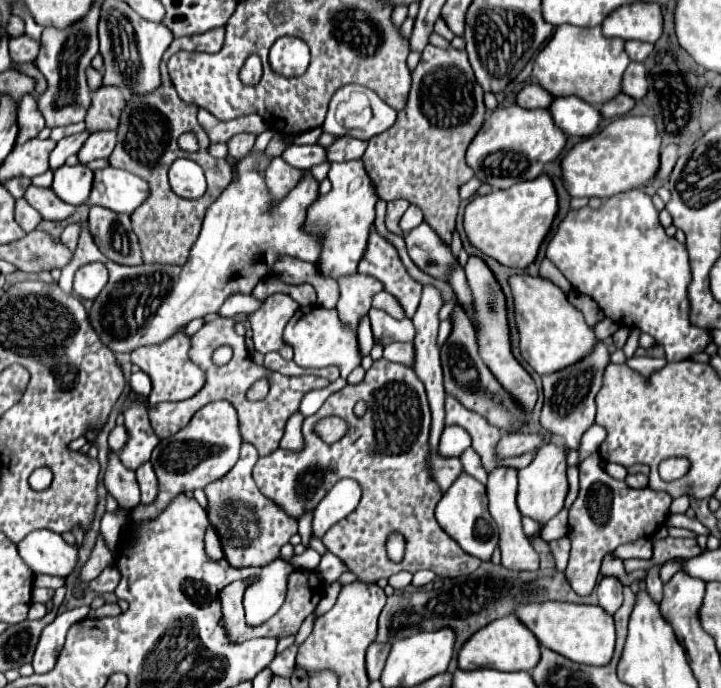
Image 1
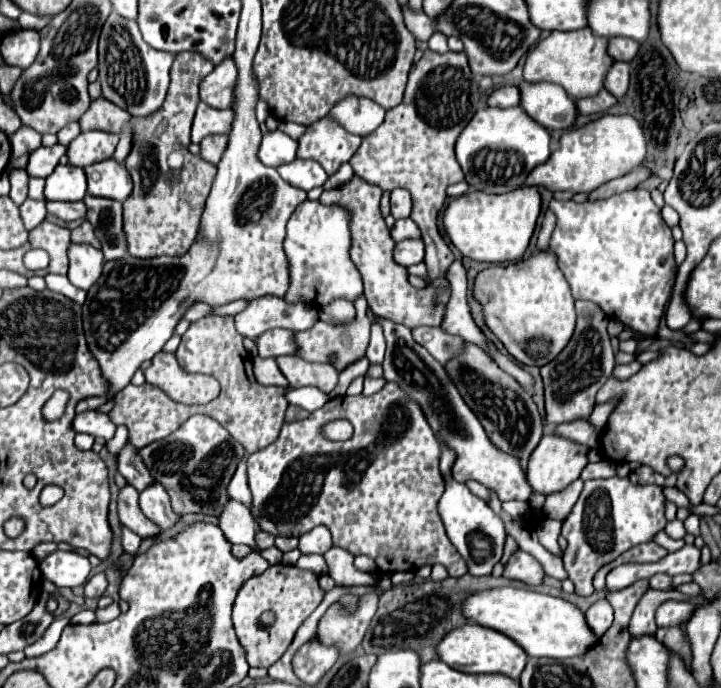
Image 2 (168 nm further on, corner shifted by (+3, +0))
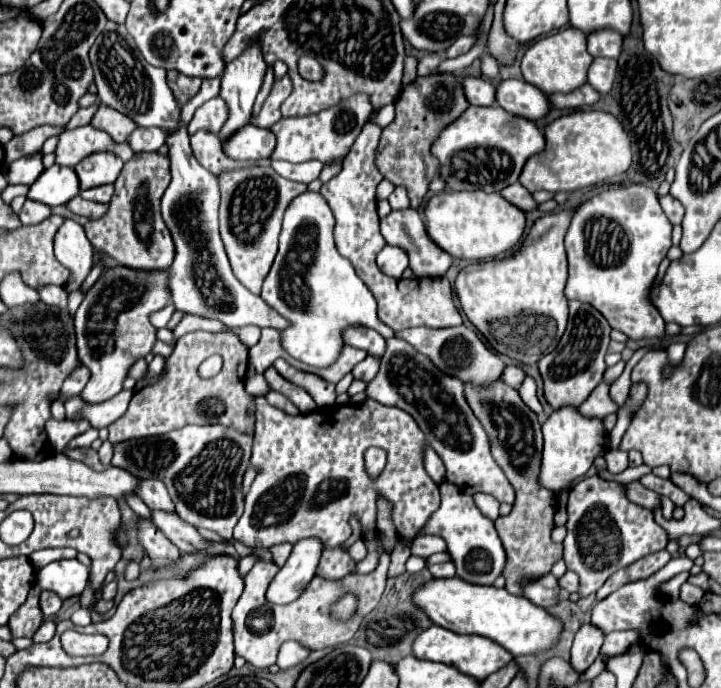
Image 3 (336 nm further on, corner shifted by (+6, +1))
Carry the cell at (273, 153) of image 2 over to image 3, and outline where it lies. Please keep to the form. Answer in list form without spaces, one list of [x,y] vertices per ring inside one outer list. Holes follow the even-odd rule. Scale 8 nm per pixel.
[[[251,123],[239,127],[223,141],[223,153],[229,159],[263,159],[269,157],[275,147],[275,135],[269,129],[255,127]]]

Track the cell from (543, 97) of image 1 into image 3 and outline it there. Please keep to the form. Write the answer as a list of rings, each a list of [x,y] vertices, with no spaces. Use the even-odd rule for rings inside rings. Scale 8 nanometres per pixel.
[[[465,77],[461,85],[469,105],[495,105],[495,85],[491,81]]]

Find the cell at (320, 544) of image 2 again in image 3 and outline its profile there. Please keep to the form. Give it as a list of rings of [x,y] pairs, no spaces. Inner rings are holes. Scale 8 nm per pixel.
[[[315,539],[295,543],[287,563],[273,577],[265,593],[267,601],[275,605],[293,603],[305,591],[309,581],[315,577],[321,551],[323,551],[323,545],[319,545],[319,541]]]

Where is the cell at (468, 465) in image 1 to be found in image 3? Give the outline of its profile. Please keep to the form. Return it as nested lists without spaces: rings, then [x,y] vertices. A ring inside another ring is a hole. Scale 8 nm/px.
[[[567,571],[567,573],[563,575],[563,579],[559,579],[559,585],[561,585],[563,589],[567,589],[569,593],[577,593],[577,591],[579,591],[577,575],[575,575],[575,573],[571,573],[571,571]]]

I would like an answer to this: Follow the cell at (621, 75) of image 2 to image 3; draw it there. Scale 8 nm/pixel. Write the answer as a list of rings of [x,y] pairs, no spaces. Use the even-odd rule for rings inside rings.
[[[593,59],[589,71],[587,71],[587,83],[605,95],[611,91],[611,85],[615,81],[615,59]]]

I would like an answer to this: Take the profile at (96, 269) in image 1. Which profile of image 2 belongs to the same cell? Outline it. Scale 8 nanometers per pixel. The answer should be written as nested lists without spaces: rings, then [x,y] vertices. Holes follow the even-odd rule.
[[[70,244],[68,258],[70,258],[68,280],[82,290],[90,290],[90,286],[102,274],[102,266],[104,266],[102,252],[86,244]]]

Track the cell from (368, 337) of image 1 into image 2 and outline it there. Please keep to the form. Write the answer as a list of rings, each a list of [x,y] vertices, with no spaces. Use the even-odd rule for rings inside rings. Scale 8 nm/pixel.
[[[360,358],[360,360],[356,360],[356,362],[348,364],[348,366],[339,373],[338,386],[330,392],[330,398],[344,396],[344,394],[346,394],[348,384],[350,384],[354,378],[358,378],[358,376],[364,376],[364,374],[366,374],[366,370],[368,370],[368,366],[370,366],[368,358]]]

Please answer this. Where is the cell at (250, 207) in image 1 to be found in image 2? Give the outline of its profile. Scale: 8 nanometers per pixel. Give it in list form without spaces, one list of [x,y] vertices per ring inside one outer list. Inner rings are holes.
[[[234,56],[234,60],[240,72],[236,86],[236,94],[240,98],[232,106],[232,110],[236,112],[236,120],[228,134],[230,142],[222,160],[218,162],[218,174],[214,178],[212,192],[206,200],[206,208],[200,220],[202,222],[200,240],[196,240],[190,246],[190,250],[178,258],[156,256],[142,260],[134,256],[124,256],[122,260],[106,262],[102,276],[88,290],[88,298],[82,306],[84,334],[92,354],[98,358],[102,372],[106,374],[106,380],[112,384],[108,396],[114,396],[118,390],[122,390],[130,382],[138,366],[144,360],[154,358],[154,354],[158,354],[164,348],[164,344],[174,334],[178,322],[192,304],[204,302],[210,306],[224,306],[238,298],[258,298],[262,294],[282,296],[290,286],[290,262],[286,258],[282,244],[286,234],[286,222],[290,220],[296,206],[306,200],[306,192],[290,186],[288,182],[282,182],[276,168],[264,166],[258,160],[258,146],[262,142],[262,132],[254,116],[254,106],[258,102],[256,94],[258,86],[252,74],[254,56]]]

